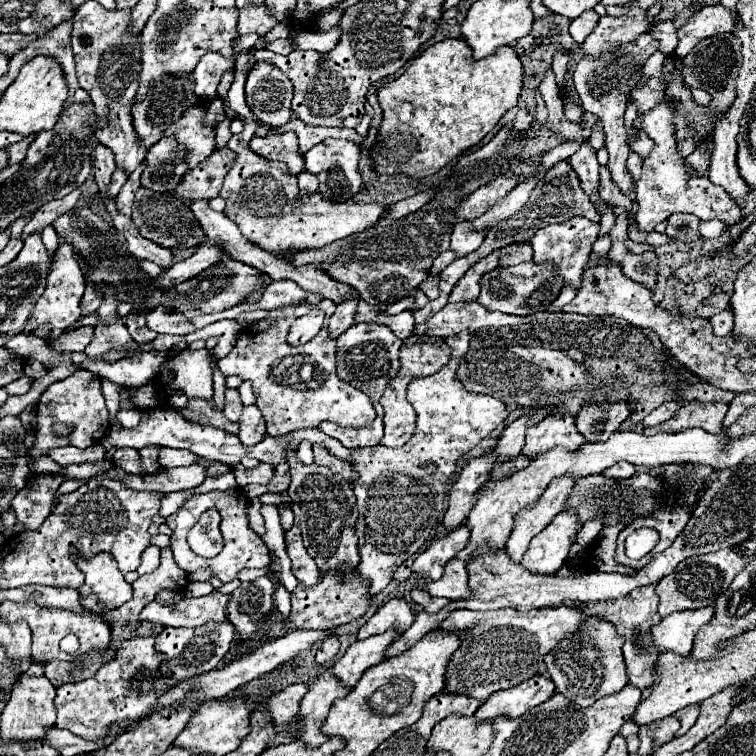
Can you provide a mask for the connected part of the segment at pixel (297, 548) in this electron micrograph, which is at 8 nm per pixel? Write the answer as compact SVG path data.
M294 526L292 530L286 532L284 536L286 540L286 552L292 560L292 572L296 572L296 578L300 584L304 584L306 588L318 584L318 578L320 578L320 572L314 564L314 560L308 556L304 544L302 544L302 536L298 532L298 528Z

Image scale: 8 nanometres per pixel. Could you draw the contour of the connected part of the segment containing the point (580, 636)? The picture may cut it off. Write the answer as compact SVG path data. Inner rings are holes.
M596 616L590 618L570 640L558 642L544 660L552 682L556 684L556 692L578 706L590 706L594 700L622 690L628 684L622 644L624 638L616 632L614 624Z

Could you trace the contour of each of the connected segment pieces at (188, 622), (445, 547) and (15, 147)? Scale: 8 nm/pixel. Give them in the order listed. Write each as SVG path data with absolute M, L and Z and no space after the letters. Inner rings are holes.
M212 592L202 598L184 598L178 604L162 606L158 602L150 602L142 612L142 622L154 622L160 626L202 626L206 622L224 622L224 606L228 604L230 596Z
M456 528L454 532L446 534L444 538L436 540L434 544L430 544L412 564L412 576L422 582L428 584L426 578L430 580L438 580L444 574L444 566L448 560L454 558L454 552L460 552L466 546L466 536L470 536L466 532L466 528Z
M34 136L22 138L20 142L16 142L16 144L12 144L12 146L6 148L10 164L20 164L24 160L24 156L26 156L26 144L30 144L30 140L34 140Z

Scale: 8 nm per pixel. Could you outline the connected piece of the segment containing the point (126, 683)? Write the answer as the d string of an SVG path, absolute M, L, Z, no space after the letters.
M150 632L144 636L132 636L130 640L120 640L116 644L118 650L114 652L114 658L102 664L94 678L62 684L56 690L56 726L86 740L100 740L108 736L112 726L126 728L154 708L156 702L170 690L168 678L160 672L164 656L154 648L156 636L156 632Z

